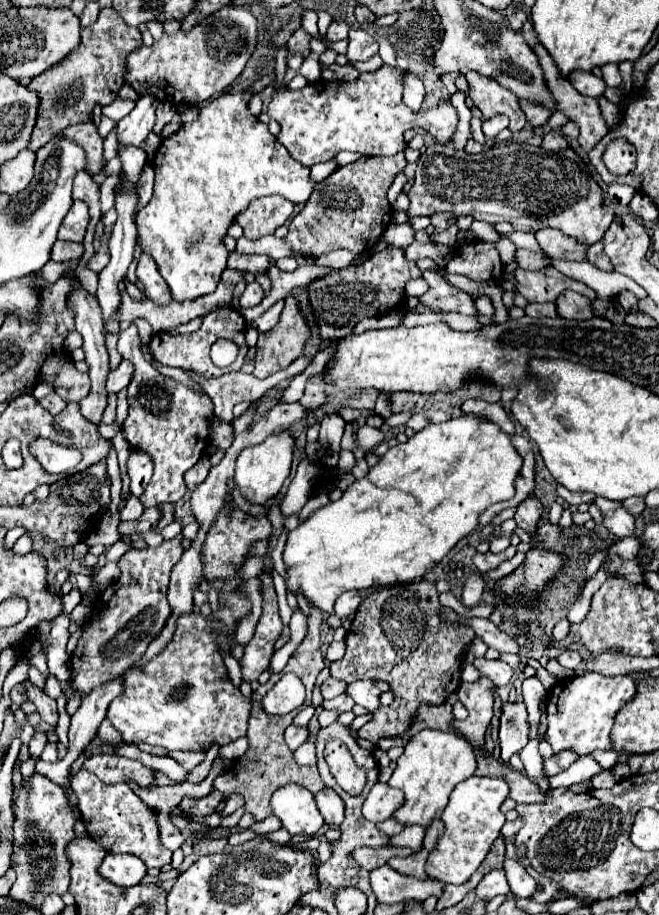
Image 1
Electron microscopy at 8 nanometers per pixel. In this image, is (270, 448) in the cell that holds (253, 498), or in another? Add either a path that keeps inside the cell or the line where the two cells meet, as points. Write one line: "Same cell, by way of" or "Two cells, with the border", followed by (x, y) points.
Same cell, by way of (255, 498)

